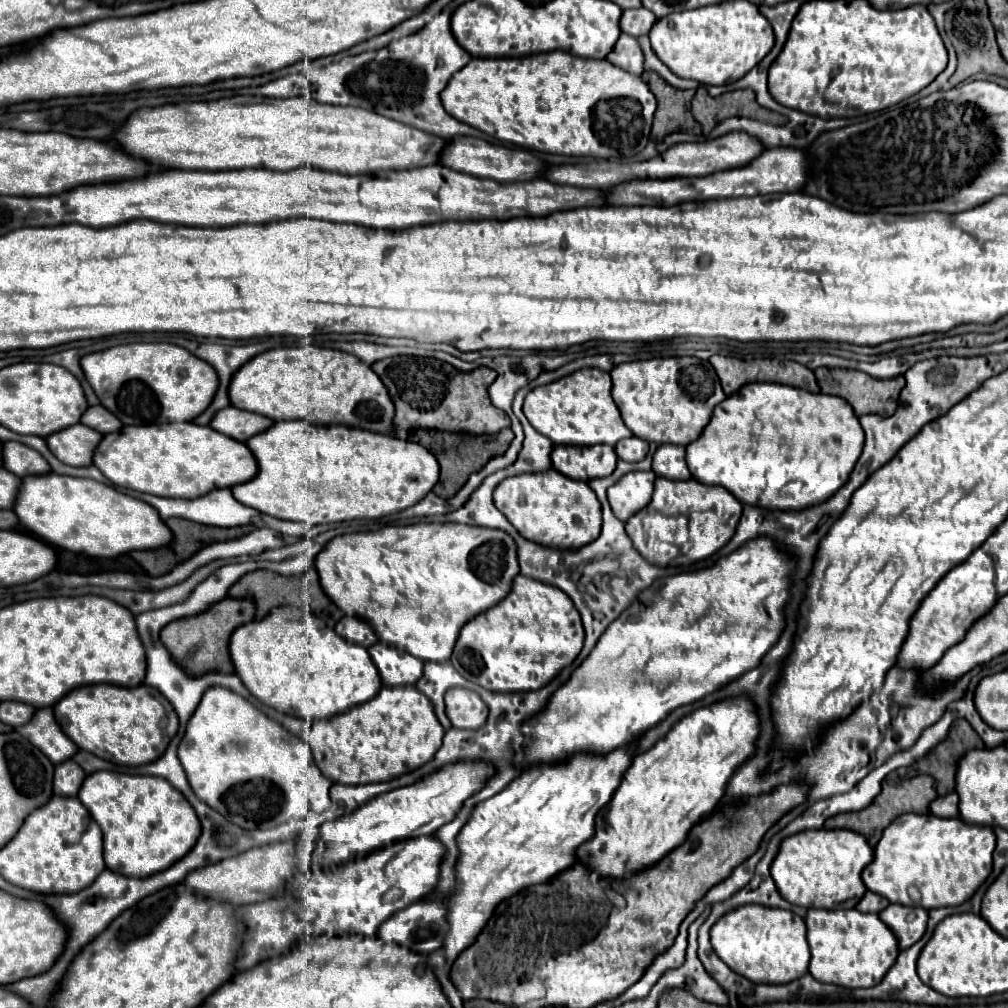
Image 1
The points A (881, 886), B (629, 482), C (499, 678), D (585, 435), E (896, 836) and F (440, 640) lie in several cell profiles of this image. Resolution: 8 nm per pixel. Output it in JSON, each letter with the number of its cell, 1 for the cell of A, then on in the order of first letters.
{"A":1,"B":2,"C":3,"D":4,"E":1,"F":5}

